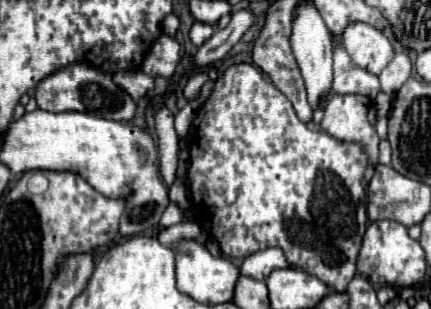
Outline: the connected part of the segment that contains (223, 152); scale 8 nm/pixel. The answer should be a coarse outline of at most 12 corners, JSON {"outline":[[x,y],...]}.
{"outline":[[253,64],[189,130],[193,220],[345,292],[367,228],[359,144]]}

